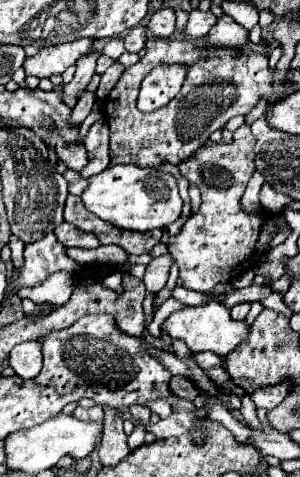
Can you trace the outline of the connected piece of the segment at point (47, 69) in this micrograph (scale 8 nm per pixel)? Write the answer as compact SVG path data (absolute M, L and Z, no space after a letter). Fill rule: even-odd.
M82 39L82 41L62 43L54 47L42 47L34 57L26 57L22 67L26 75L34 75L38 79L50 77L54 73L64 73L82 55L88 53L90 45L92 45L92 39Z

